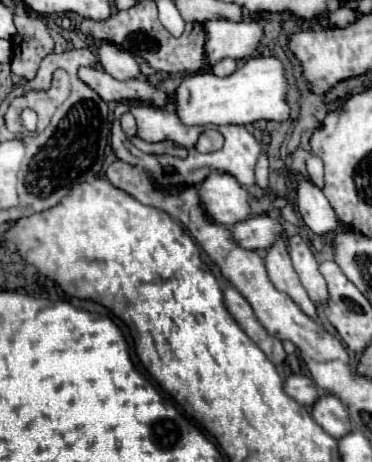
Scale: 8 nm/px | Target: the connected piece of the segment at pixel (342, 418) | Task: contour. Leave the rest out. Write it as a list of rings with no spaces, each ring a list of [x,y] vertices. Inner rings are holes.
[[[325,394],[325,396],[317,398],[311,414],[313,414],[315,422],[333,438],[341,438],[351,430],[349,412],[343,406],[343,402],[333,394]]]

